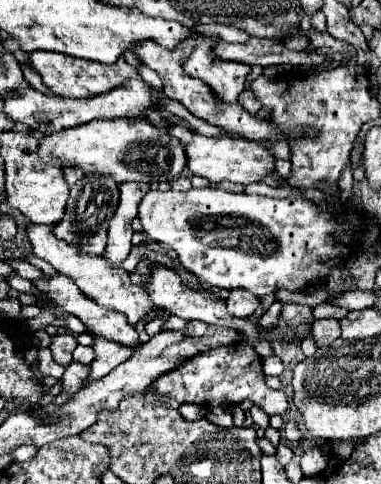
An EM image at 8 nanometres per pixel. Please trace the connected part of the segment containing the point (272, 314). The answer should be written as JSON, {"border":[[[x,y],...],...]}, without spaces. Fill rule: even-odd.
{"border":[[[273,302],[273,306],[265,312],[265,316],[259,320],[259,324],[261,324],[261,328],[269,328],[269,326],[273,326],[275,322],[277,322],[277,318],[279,318],[279,310],[281,310],[281,302]]]}

